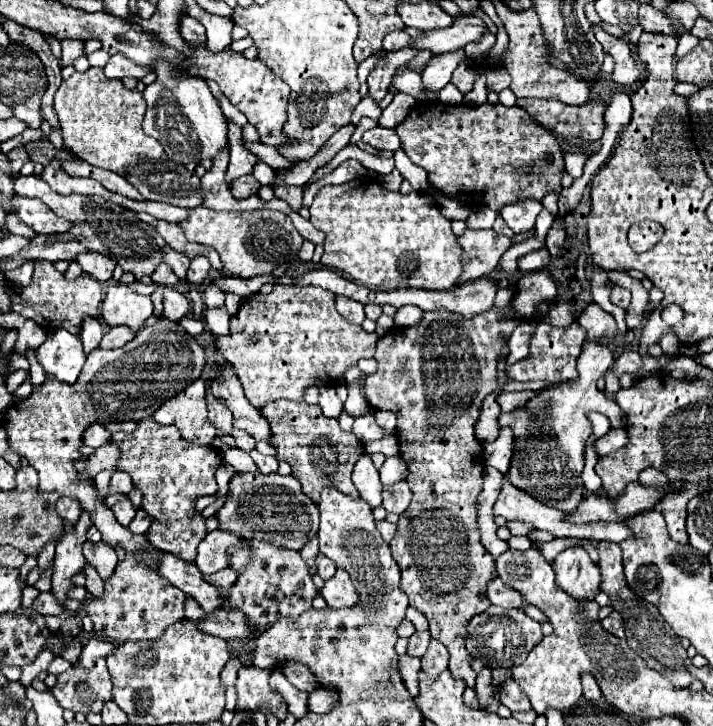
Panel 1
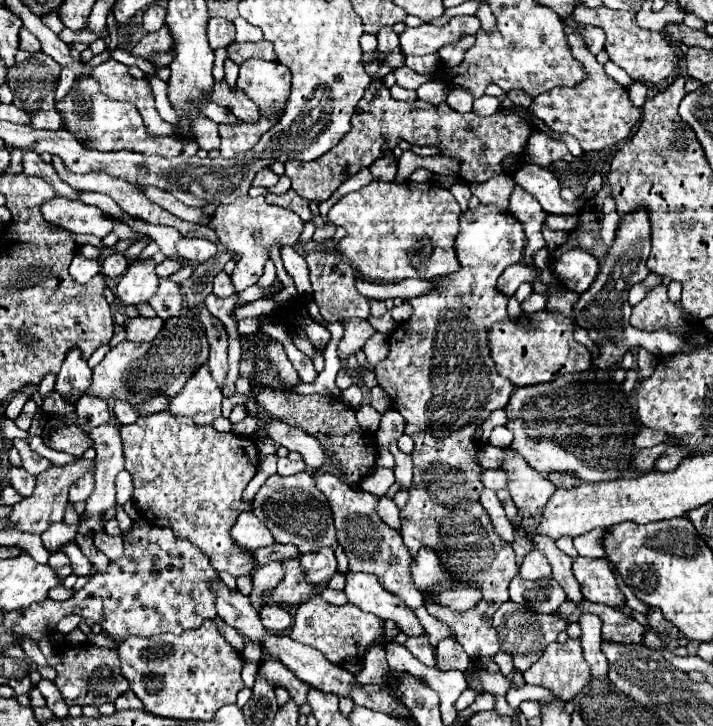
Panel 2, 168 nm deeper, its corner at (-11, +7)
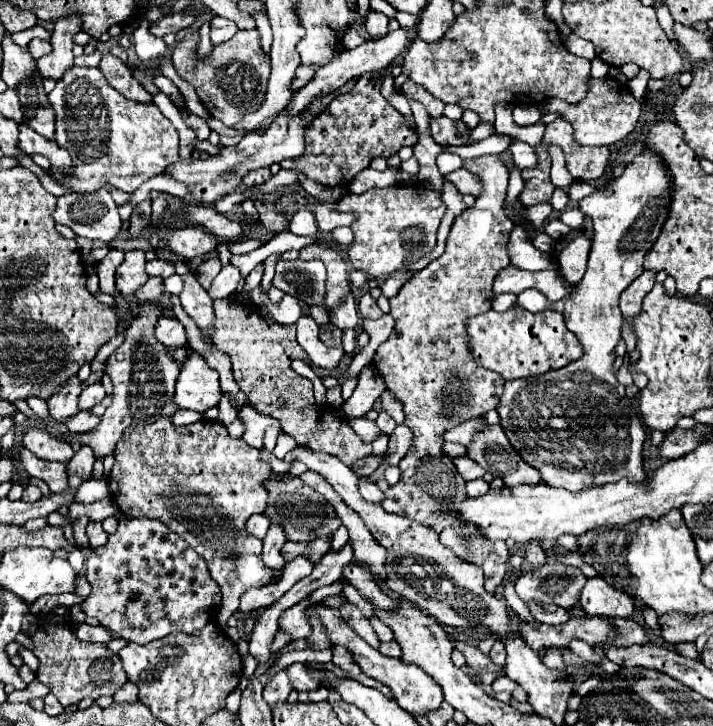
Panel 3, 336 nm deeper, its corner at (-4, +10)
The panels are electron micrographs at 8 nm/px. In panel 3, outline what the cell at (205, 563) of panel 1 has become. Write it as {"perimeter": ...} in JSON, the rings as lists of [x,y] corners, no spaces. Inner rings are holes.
{"perimeter":[[[257,514],[257,516],[251,516],[249,520],[247,520],[247,532],[249,534],[253,534],[253,536],[257,536],[257,538],[265,538],[265,534],[267,534],[267,530],[269,530],[269,518],[265,516],[265,514]]]}

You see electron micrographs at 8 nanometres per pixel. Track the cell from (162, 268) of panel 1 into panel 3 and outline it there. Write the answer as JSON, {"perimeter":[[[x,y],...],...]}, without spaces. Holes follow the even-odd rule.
{"perimeter":[[[159,258],[147,262],[147,274],[149,276],[159,276],[159,278],[169,278],[171,274],[175,274],[175,268],[169,262],[163,262]]]}

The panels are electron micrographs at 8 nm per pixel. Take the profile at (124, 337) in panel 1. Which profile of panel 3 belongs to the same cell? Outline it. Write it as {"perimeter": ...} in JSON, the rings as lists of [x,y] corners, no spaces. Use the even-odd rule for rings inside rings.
{"perimeter":[[[161,318],[155,326],[155,338],[165,346],[189,346],[185,328],[175,318]]]}

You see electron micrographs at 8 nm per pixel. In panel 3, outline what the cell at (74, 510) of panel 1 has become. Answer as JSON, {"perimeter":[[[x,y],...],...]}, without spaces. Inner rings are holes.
{"perimeter":[[[81,446],[81,450],[75,452],[69,462],[69,472],[77,476],[89,476],[93,472],[93,462],[95,462],[95,454],[91,446]]]}

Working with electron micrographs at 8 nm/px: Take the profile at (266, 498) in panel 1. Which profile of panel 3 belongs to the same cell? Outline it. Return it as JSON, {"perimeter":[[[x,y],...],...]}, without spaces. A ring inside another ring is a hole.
{"perimeter":[[[273,474],[265,482],[265,488],[269,490],[269,504],[265,514],[269,516],[271,522],[277,522],[283,526],[289,540],[311,542],[313,538],[319,538],[319,536],[331,536],[341,526],[341,520],[337,518],[329,500],[325,500],[313,488],[305,486],[299,476]]]}

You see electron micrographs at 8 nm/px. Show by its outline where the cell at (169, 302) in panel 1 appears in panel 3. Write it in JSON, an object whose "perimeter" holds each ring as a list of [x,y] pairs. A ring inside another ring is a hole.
{"perimeter":[[[149,278],[135,294],[141,302],[161,302],[163,298],[163,280],[161,278]]]}

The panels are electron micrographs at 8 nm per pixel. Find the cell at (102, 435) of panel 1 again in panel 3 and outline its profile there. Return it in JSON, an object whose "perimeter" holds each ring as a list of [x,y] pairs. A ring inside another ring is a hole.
{"perimeter":[[[101,382],[91,384],[87,388],[83,388],[81,396],[79,396],[79,410],[89,410],[91,406],[95,406],[97,402],[101,402],[105,398],[105,388]]]}

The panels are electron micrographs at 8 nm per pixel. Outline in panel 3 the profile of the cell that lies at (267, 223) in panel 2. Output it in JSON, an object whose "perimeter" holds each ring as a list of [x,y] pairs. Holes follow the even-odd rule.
{"perimeter":[[[231,264],[223,266],[223,270],[217,274],[217,278],[213,280],[213,284],[209,288],[209,296],[213,300],[231,296],[235,292],[235,286],[239,284],[239,278],[241,278],[241,274],[239,274],[239,270],[235,266],[231,266]]]}

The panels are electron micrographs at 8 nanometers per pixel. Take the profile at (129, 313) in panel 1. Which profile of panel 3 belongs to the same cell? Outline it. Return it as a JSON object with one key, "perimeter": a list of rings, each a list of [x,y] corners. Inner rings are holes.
{"perimeter":[[[133,250],[125,254],[123,264],[117,268],[115,282],[117,290],[123,296],[131,296],[137,288],[141,288],[147,282],[147,272],[145,272],[145,252]]]}

